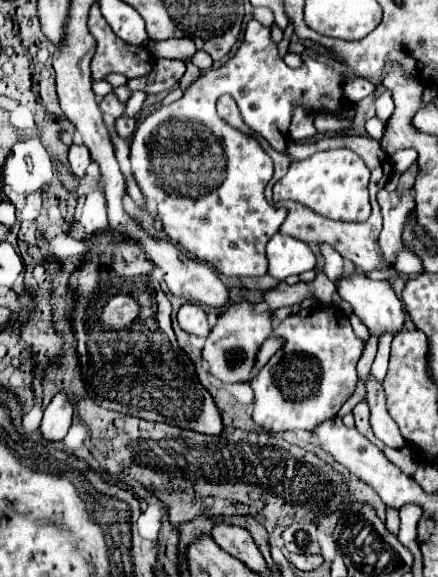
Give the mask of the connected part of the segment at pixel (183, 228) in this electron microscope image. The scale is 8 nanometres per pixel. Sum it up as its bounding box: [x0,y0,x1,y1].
[129,19,345,277]

